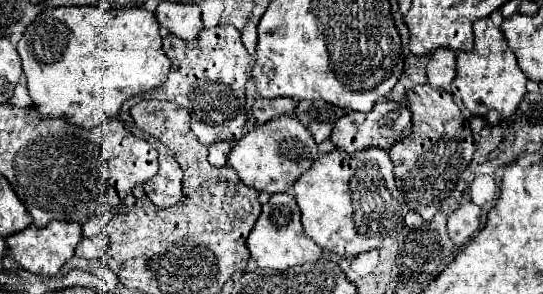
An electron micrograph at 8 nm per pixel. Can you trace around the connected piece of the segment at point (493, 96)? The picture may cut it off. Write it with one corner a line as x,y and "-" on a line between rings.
481,18
473,24
474,46
471,52
457,54
457,76
451,84
451,94
473,114
485,118
487,124
495,126
501,120
515,114
523,96
527,78
517,66
515,54
507,48
500,28
489,18

